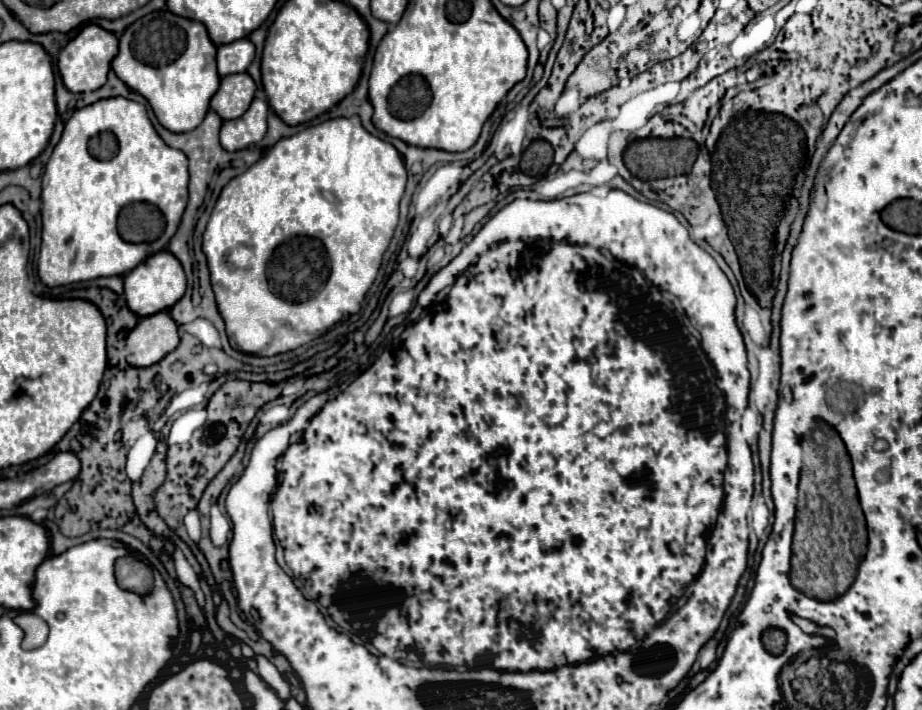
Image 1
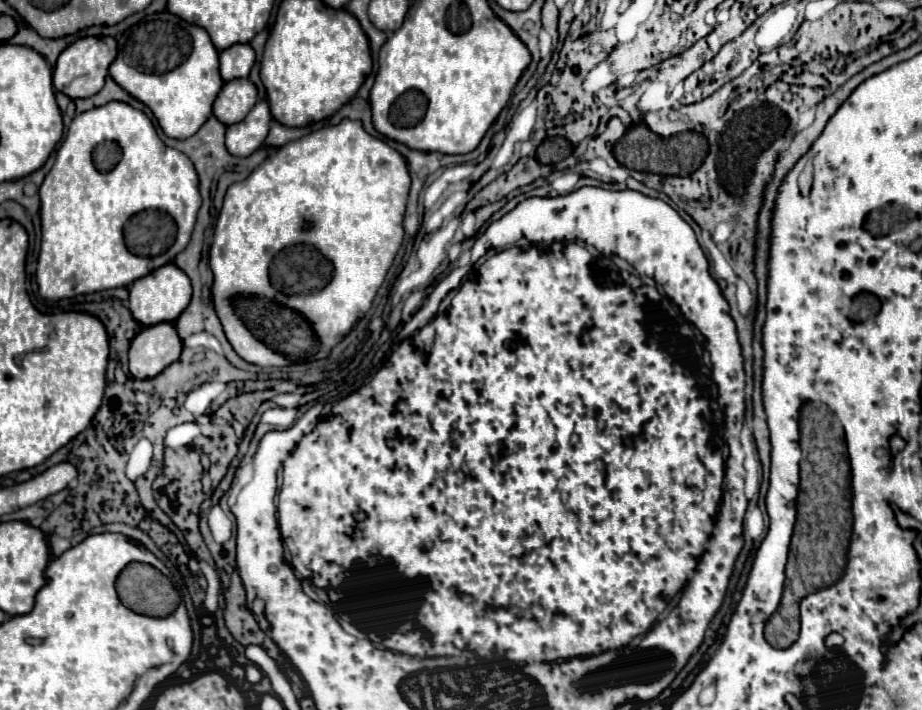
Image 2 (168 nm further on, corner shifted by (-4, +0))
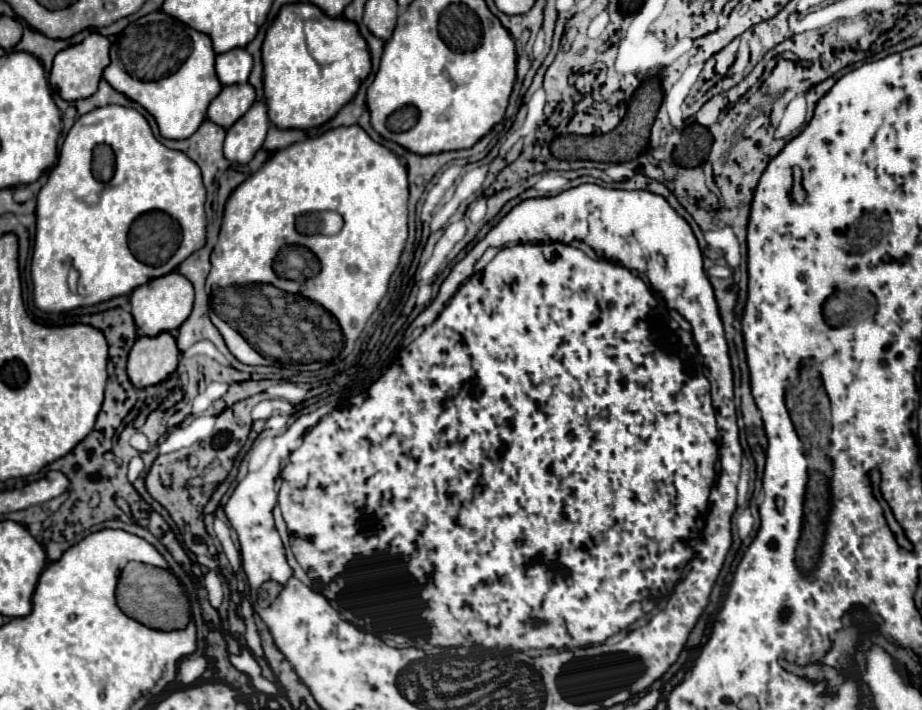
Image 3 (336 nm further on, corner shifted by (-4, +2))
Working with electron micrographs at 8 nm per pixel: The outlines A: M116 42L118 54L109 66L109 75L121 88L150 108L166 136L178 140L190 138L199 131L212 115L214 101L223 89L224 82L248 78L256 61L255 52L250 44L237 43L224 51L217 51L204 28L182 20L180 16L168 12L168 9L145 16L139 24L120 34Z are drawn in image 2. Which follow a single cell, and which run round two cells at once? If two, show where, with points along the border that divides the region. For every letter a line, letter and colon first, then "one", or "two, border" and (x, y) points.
A: two, border (219, 51), (217, 57), (219, 75), (224, 81)

